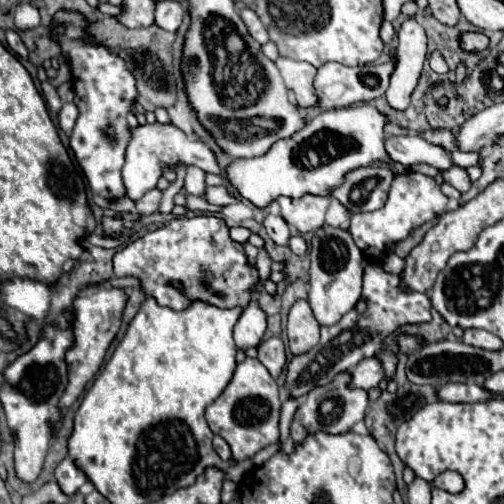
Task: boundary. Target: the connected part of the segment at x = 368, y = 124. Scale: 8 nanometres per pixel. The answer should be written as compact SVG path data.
M370 103L322 111L298 133L272 145L266 155L234 159L234 163L228 167L228 179L234 187L238 187L240 195L252 201L256 207L266 207L280 195L330 195L330 191L342 183L344 175L356 167L366 167L376 161L394 165L394 161L388 157L388 151L384 149L384 137L388 137L384 133L386 123L388 117Z

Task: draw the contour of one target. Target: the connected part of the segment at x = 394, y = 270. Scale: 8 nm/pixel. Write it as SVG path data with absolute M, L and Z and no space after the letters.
M388 252L382 267L386 272L398 275L405 268L405 261L394 253Z

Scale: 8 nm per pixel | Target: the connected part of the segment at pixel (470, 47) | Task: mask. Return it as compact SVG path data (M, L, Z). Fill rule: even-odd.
M464 33L460 47L464 51L482 51L488 47L488 37L482 33Z

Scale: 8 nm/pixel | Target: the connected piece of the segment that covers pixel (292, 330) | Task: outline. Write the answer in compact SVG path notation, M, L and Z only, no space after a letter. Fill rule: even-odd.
M298 299L288 313L288 341L294 355L302 355L320 341L320 323L306 299Z

